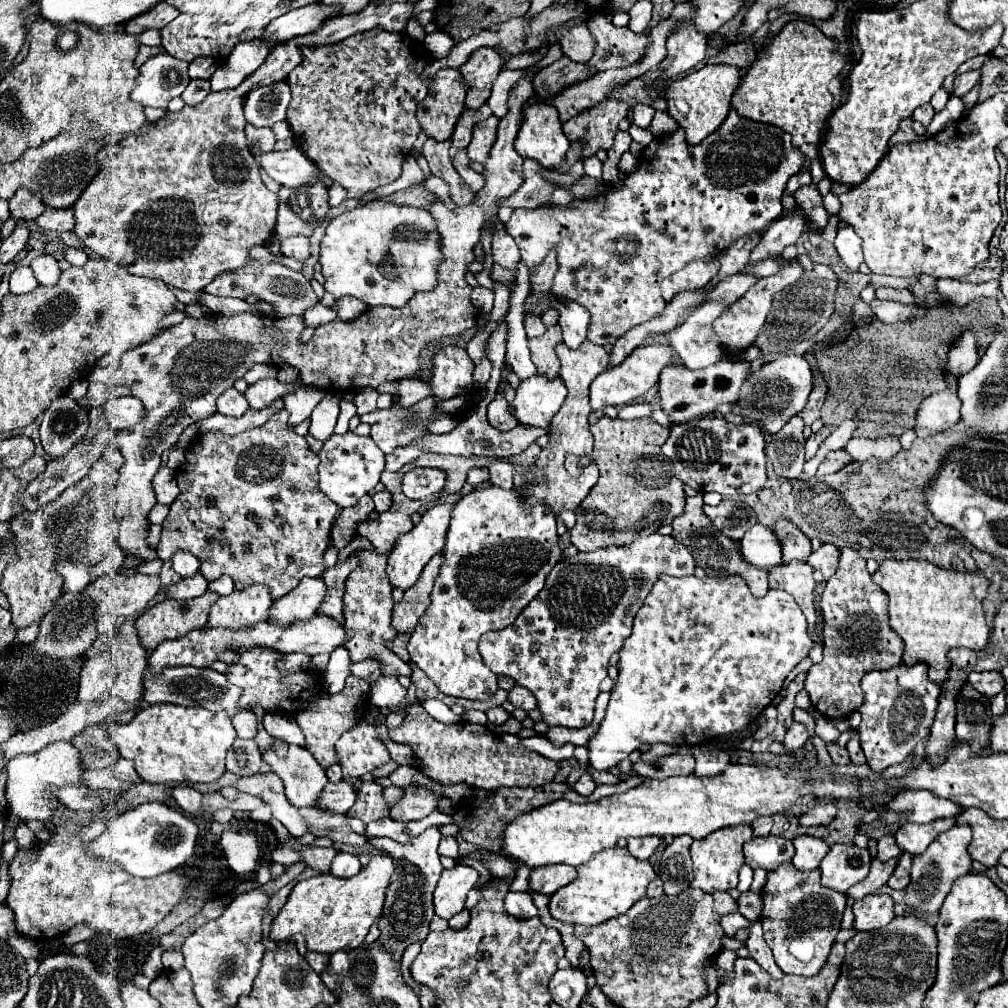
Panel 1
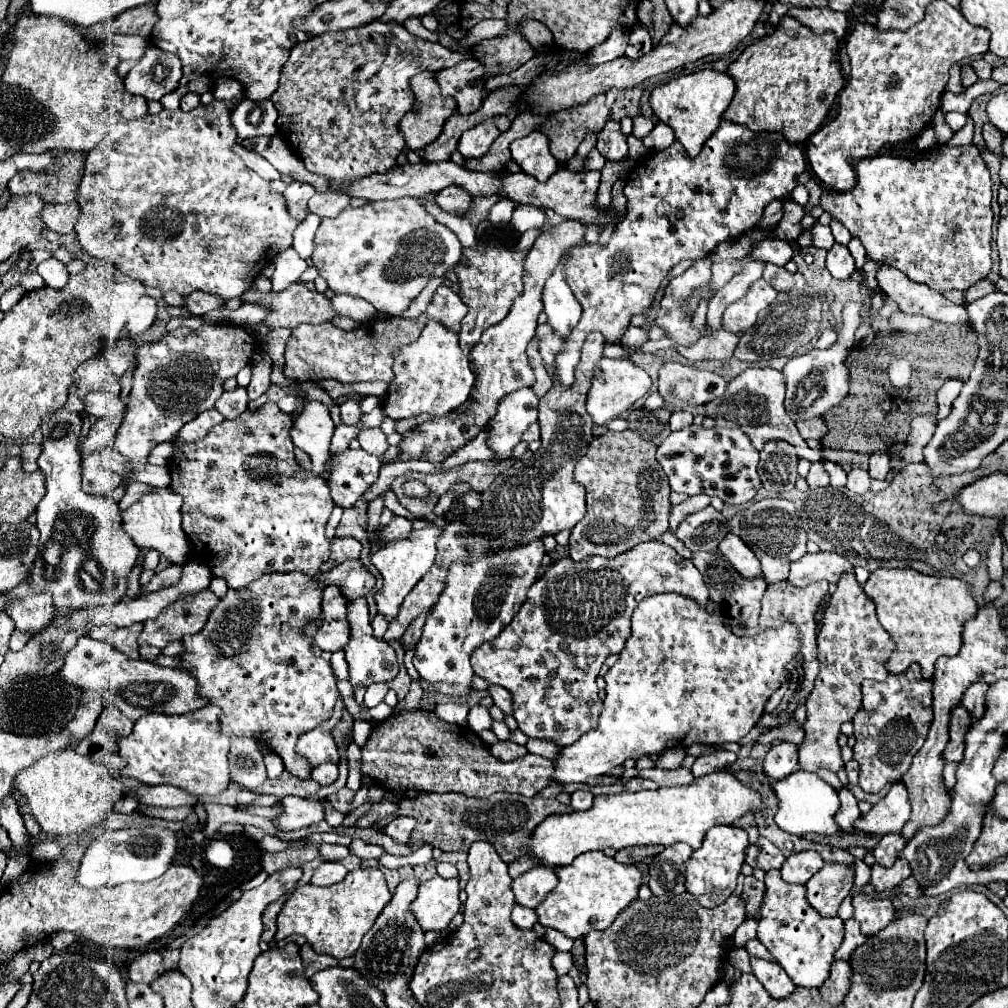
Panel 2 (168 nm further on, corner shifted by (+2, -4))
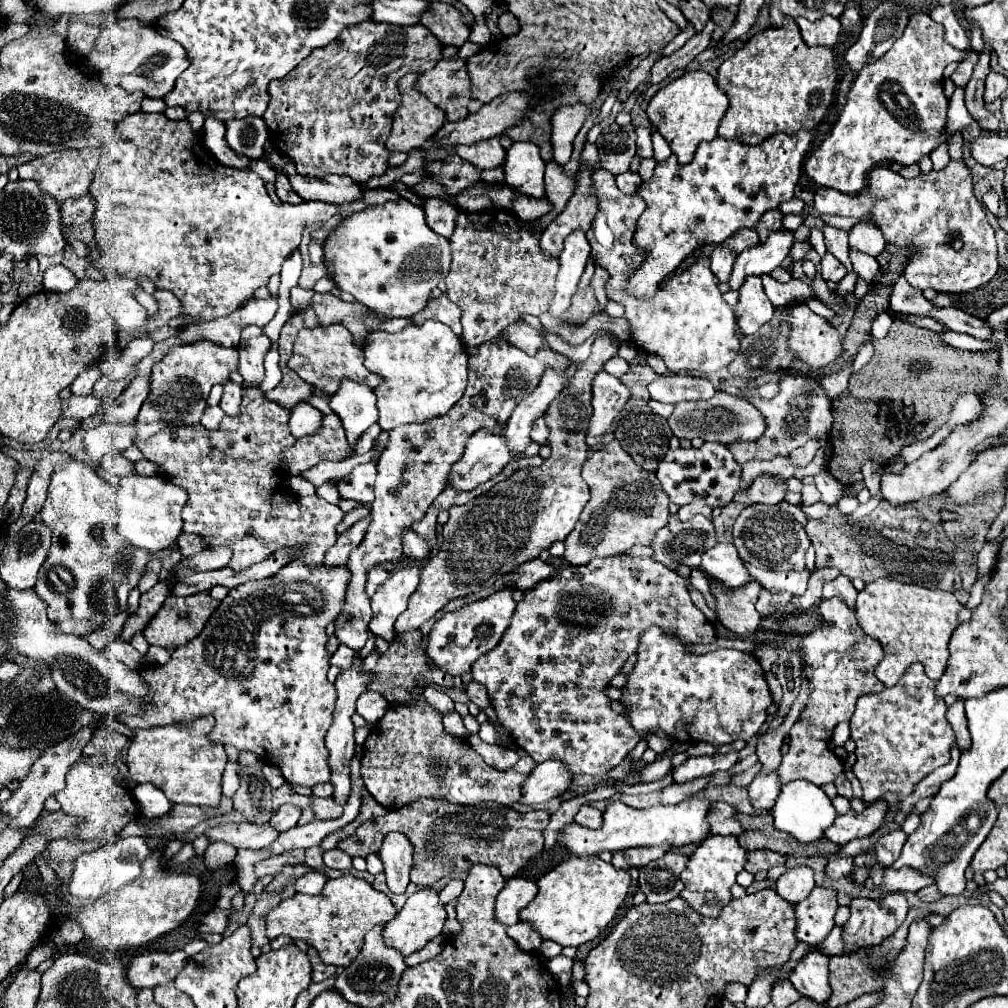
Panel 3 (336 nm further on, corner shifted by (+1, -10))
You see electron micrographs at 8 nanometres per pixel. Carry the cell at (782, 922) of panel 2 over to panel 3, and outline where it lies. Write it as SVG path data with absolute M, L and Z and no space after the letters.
M818 950L808 952L790 974L792 986L806 998L822 1004L830 998L832 990L828 984L828 956Z

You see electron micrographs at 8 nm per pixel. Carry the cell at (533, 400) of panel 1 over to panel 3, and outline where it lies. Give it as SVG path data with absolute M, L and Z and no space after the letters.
M482 428L468 438L462 458L452 464L446 486L456 492L470 492L500 474L510 460L512 456L508 456L508 444L504 444L502 430L500 434L492 434Z

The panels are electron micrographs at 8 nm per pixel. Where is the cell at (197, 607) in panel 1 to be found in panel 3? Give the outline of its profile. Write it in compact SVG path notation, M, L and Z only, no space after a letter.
M200 592L200 594L184 596L184 598L180 598L180 596L170 596L170 598L162 604L162 608L156 612L156 616L146 624L144 636L146 636L148 644L156 644L156 646L162 646L162 648L166 648L166 650L172 652L174 648L178 648L178 646L190 642L192 638L196 638L196 636L202 632L204 624L208 622L210 614L216 610L218 604L220 604L220 602L214 600L208 592Z

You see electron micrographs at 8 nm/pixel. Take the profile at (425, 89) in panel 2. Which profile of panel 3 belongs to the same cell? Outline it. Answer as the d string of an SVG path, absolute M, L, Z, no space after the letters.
M406 74L398 80L398 90L402 94L402 104L400 108L396 110L394 114L394 124L392 124L392 134L390 138L386 140L386 148L392 152L392 150L400 150L400 152L410 152L410 150L416 150L416 148L422 148L424 144L428 144L428 140L442 128L444 124L444 112L434 106L424 94L420 94L416 88L414 88L414 82L416 82L416 74Z

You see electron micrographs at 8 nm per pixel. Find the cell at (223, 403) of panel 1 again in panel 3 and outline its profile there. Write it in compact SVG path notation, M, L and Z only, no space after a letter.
M228 380L224 384L224 394L222 394L222 400L220 400L220 408L228 416L238 416L240 414L240 400L242 400L242 386Z

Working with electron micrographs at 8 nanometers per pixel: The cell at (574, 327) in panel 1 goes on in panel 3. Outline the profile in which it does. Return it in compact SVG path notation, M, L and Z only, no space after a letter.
M574 230L564 240L564 250L560 254L560 272L556 276L556 296L550 304L550 314L562 320L562 314L568 310L572 294L576 292L576 284L584 272L588 262L590 244L582 230Z

